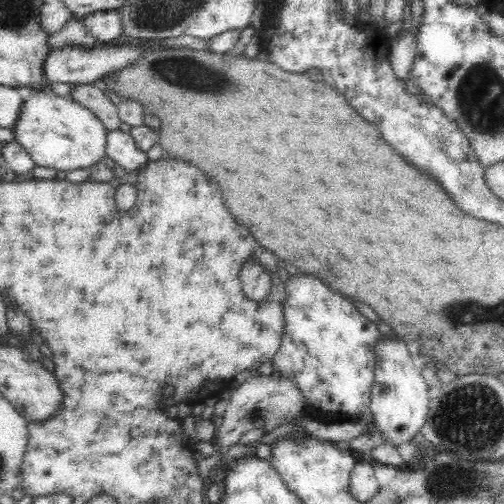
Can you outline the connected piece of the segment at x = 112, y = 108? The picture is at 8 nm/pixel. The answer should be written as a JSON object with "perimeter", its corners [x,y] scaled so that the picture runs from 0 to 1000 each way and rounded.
{"perimeter":[[[143,167],[135,194],[181,218],[210,252],[210,258],[234,256],[232,210],[218,200],[214,188],[194,167]]]}

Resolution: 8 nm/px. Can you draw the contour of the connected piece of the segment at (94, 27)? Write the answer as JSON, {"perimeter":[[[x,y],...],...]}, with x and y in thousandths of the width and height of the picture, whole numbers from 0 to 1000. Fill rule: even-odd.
{"perimeter":[[[190,20],[173,28],[163,42],[194,89],[242,69],[242,38],[234,20]]]}

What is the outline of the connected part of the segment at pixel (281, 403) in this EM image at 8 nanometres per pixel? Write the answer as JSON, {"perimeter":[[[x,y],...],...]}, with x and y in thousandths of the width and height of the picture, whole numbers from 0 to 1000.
{"perimeter":[[[548,738],[536,744],[502,740],[468,774],[458,778],[450,812],[442,821],[437,853],[427,857],[425,879],[431,889],[448,895],[474,877],[476,867],[496,853],[520,851],[520,861],[536,861],[554,845],[607,829],[601,813],[613,808],[585,758]]]}

